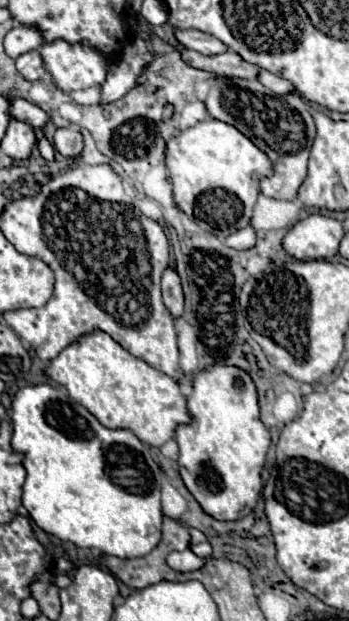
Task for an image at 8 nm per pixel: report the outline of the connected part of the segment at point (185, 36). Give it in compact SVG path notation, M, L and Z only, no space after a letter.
M175 30L175 38L187 46L187 48L193 48L201 54L221 54L227 50L227 46L223 42L219 42L217 38L213 38L211 34L205 34L201 30Z

